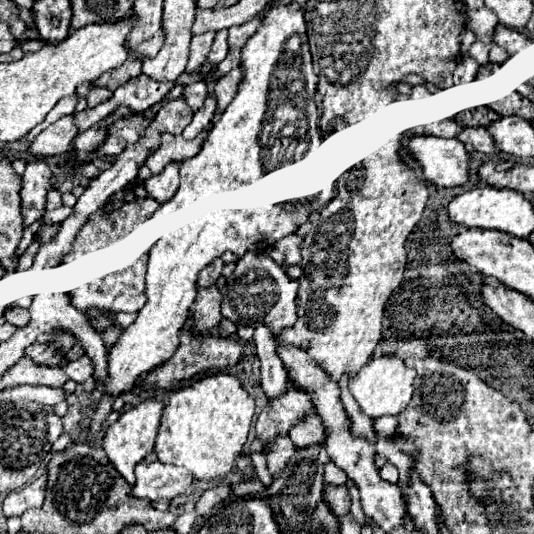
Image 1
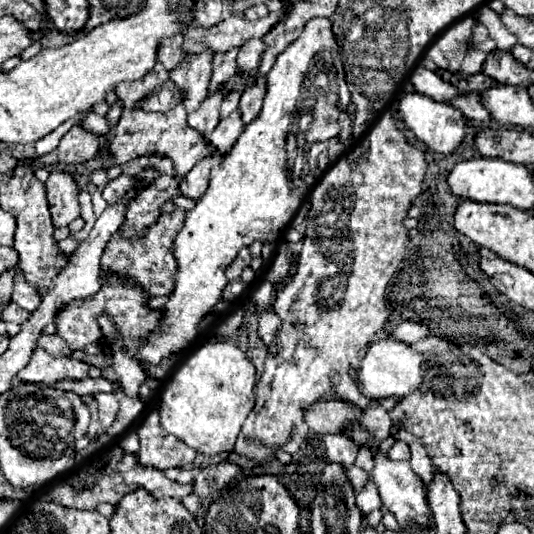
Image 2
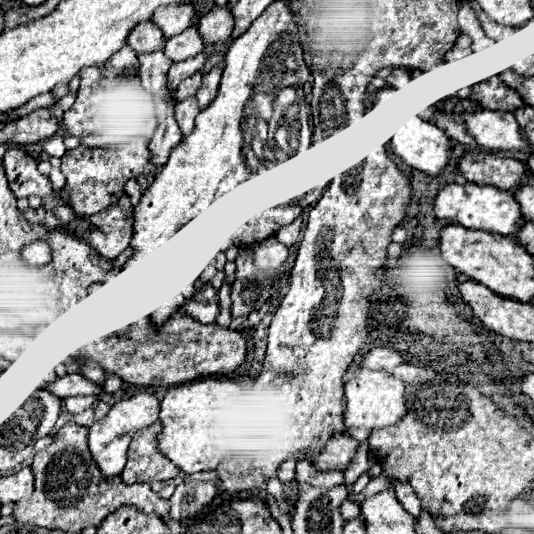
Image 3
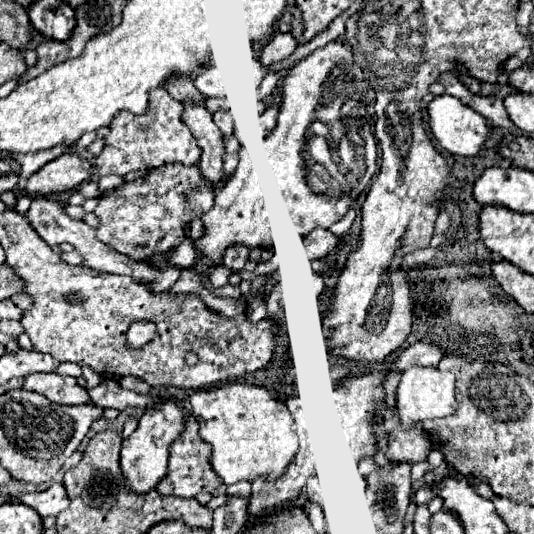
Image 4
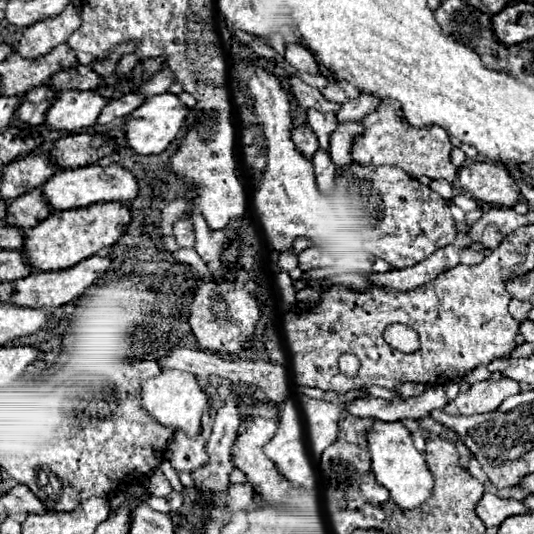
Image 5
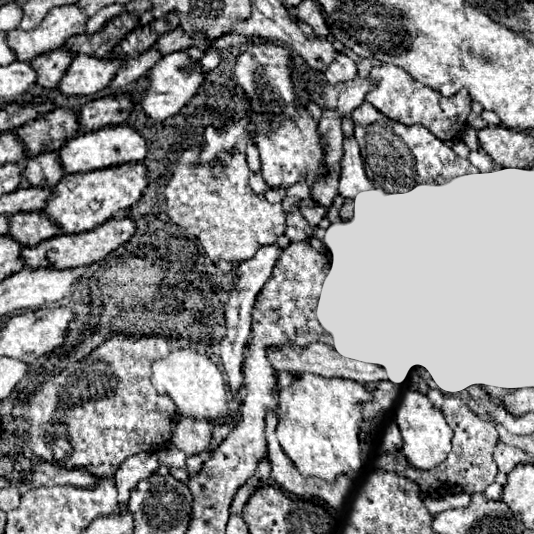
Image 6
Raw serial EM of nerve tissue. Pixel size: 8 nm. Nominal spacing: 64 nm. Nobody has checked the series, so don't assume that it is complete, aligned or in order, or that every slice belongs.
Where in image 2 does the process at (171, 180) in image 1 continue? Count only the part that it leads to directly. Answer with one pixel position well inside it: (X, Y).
(194, 185)

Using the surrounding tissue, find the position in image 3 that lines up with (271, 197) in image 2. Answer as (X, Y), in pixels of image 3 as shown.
(228, 177)

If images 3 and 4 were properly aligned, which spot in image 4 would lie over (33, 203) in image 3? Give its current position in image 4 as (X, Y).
(65, 250)

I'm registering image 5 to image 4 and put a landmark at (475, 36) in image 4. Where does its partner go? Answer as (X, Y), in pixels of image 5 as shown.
(130, 38)

